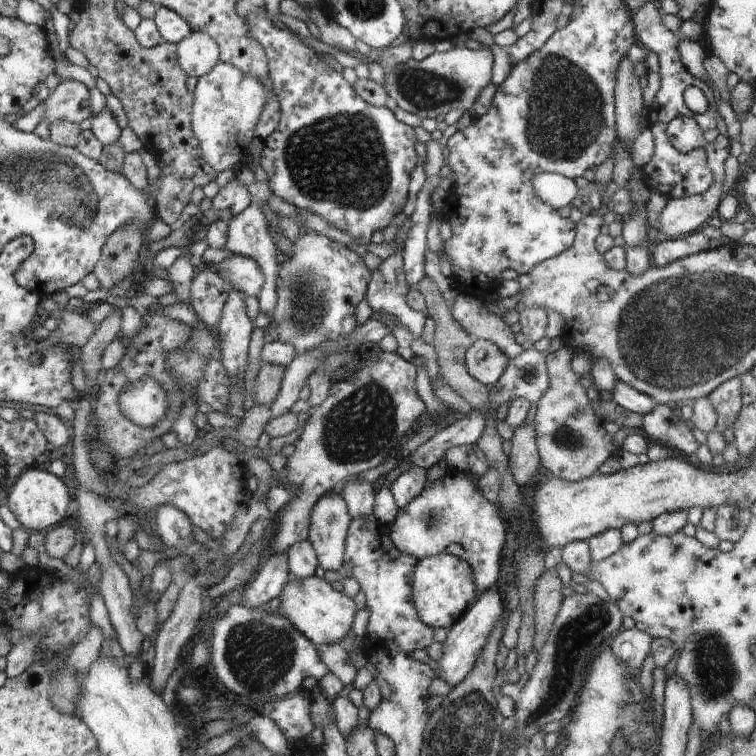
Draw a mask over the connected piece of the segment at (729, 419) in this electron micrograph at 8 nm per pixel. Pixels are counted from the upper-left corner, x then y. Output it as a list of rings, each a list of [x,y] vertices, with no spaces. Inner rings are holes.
[[[736,377],[718,385],[708,396],[717,414],[716,430],[722,434],[733,424],[744,406],[741,401],[741,378]]]

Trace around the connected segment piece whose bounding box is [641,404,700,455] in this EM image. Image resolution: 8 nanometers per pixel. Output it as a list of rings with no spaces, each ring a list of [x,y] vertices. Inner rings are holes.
[[[654,405],[653,410],[643,416],[641,432],[649,441],[658,441],[672,450],[682,452],[682,455],[700,448],[692,435],[690,423],[668,405]]]

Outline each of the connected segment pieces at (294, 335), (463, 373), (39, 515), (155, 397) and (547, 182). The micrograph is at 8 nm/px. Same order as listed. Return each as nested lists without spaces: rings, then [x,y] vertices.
[[[310,230],[306,231],[305,233],[298,233],[298,239],[293,242],[292,255],[285,255],[285,257],[286,258],[283,263],[278,265],[279,269],[276,285],[277,303],[271,316],[271,324],[276,325],[276,331],[274,335],[270,333],[270,338],[279,340],[280,342],[286,342],[286,344],[292,344],[292,346],[294,346],[294,350],[296,350],[296,355],[305,353],[309,349],[315,349],[317,346],[320,346],[323,343],[341,341],[343,338],[340,336],[346,336],[346,334],[350,334],[350,332],[352,332],[353,324],[350,319],[353,318],[354,310],[356,310],[358,303],[364,300],[369,285],[369,280],[371,279],[371,272],[364,264],[364,261],[362,261],[362,257],[355,251],[348,249],[347,246],[344,246],[335,240],[329,239],[324,235],[319,235],[318,233]]]
[[[425,275],[418,284],[418,290],[425,298],[429,316],[434,320],[435,329],[435,343],[434,347],[438,355],[439,372],[444,377],[448,386],[457,392],[464,400],[469,402],[474,409],[485,407],[489,399],[490,388],[478,382],[475,378],[470,376],[465,365],[465,354],[471,344],[474,344],[476,338],[474,335],[469,335],[461,324],[453,317],[451,313],[451,306],[447,300],[442,296],[440,289],[436,283],[428,275]]]
[[[30,467],[18,477],[7,498],[7,506],[14,518],[25,528],[30,530],[44,530],[48,526],[58,524],[65,516],[71,498],[68,487],[61,478],[54,476],[50,471]]]
[[[145,376],[123,386],[117,396],[117,405],[120,412],[136,426],[153,429],[163,422],[168,399],[158,381]]]
[[[540,173],[533,178],[532,186],[540,200],[556,210],[572,206],[579,199],[576,183],[558,173]]]

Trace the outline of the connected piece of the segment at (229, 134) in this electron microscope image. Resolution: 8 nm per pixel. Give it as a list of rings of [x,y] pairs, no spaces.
[[[219,62],[214,68],[205,75],[202,75],[195,86],[193,92],[193,109],[191,112],[191,127],[194,131],[195,137],[198,139],[203,159],[212,166],[212,168],[217,172],[222,172],[223,170],[238,170],[242,165],[244,165],[244,160],[241,157],[244,157],[247,153],[248,145],[250,140],[255,136],[254,131],[256,125],[258,124],[263,106],[266,104],[266,101],[269,99],[269,93],[267,92],[267,88],[259,81],[257,77],[253,75],[244,74],[241,70],[234,68],[232,65],[228,63]]]

